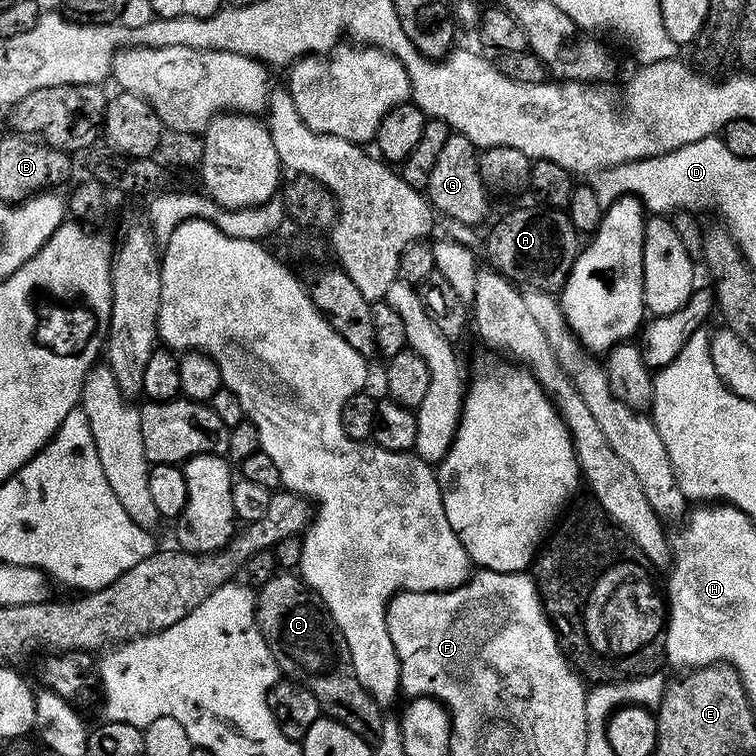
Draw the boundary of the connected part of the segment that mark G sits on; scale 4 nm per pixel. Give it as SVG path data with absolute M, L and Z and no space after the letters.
M453 134L450 138L446 138L446 146L442 146L442 155L438 158L434 171L430 173L430 182L426 189L428 203L439 215L441 212L442 215L449 216L449 221L480 226L484 220L484 215L488 212L488 196L490 197L489 189L480 176L480 158L476 144L470 142L470 138L459 134Z

